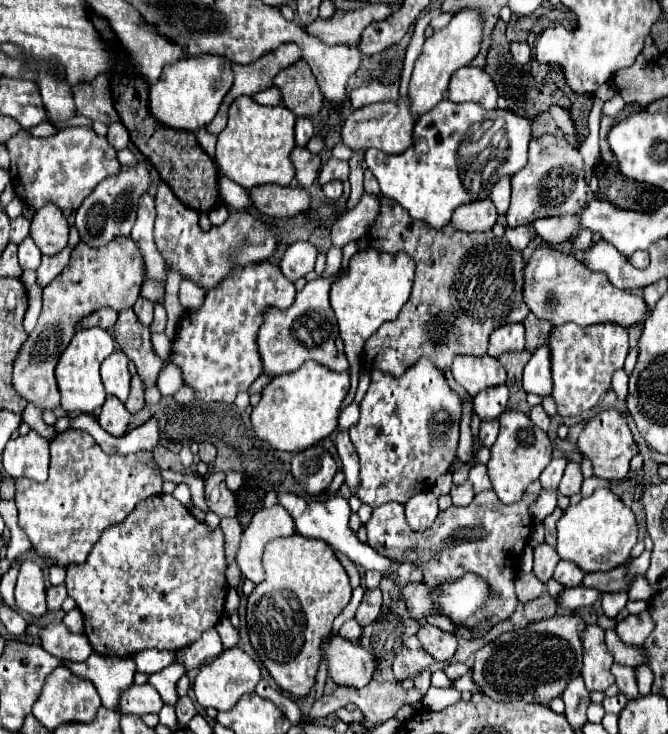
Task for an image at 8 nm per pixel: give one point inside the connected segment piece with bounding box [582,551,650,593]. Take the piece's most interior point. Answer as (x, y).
(619, 579)

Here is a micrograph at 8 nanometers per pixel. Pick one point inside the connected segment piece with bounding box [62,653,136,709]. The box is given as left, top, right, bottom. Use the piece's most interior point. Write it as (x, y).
(112, 676)

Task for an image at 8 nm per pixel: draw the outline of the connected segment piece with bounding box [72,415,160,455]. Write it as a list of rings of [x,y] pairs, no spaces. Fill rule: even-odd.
[[[80,415],[72,419],[72,427],[90,433],[108,455],[134,455],[140,451],[154,453],[160,445],[160,415],[150,417],[144,425],[134,427],[122,437],[108,435],[92,415]]]

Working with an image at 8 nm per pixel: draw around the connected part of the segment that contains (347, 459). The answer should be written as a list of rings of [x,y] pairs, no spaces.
[[[340,431],[335,439],[335,446],[342,462],[345,483],[351,493],[356,494],[359,486],[359,457],[347,431]]]

